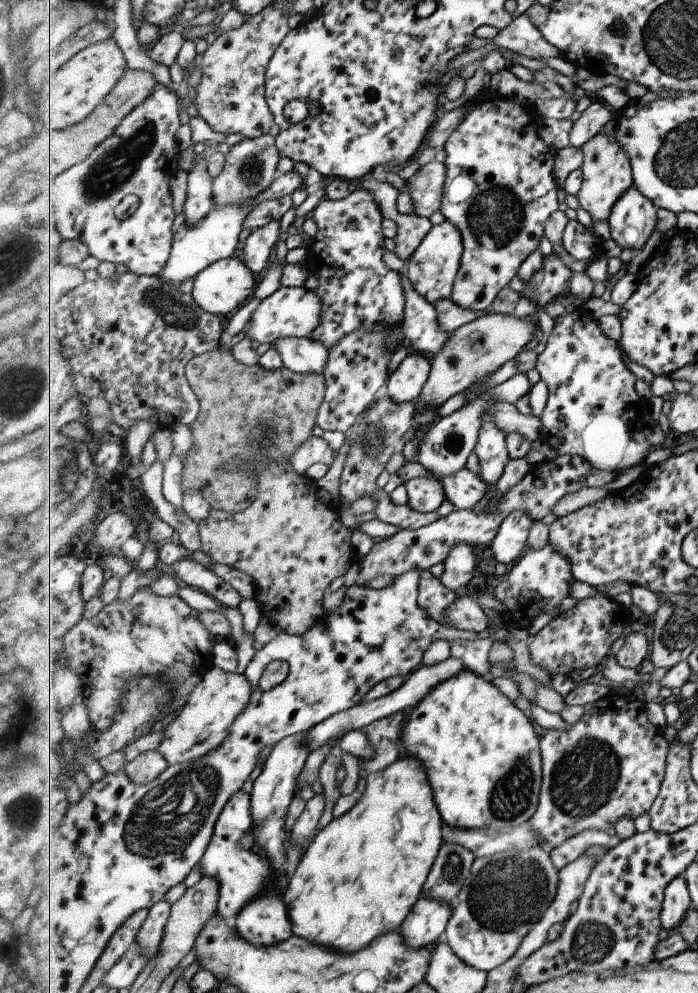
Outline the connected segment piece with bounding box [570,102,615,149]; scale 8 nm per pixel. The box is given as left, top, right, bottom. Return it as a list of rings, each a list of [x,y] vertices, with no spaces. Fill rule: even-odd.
[[[595,102],[595,104],[589,105],[582,112],[579,119],[574,122],[574,128],[570,137],[570,147],[579,149],[585,147],[587,142],[601,134],[603,128],[607,126],[607,122],[614,118],[615,116],[611,114],[611,110],[605,104]]]

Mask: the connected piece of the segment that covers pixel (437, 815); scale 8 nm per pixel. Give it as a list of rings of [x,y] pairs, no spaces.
[[[408,755],[403,759],[397,760],[386,770],[365,774],[365,770],[361,769],[361,772],[367,781],[367,788],[362,794],[359,803],[344,816],[334,818],[327,827],[318,832],[315,839],[306,848],[306,852],[296,872],[289,877],[288,887],[283,894],[286,908],[290,912],[291,923],[293,928],[295,928],[294,936],[315,942],[315,944],[325,946],[325,948],[333,948],[333,950],[339,950],[339,952],[343,950],[343,954],[349,955],[367,949],[381,936],[402,928],[402,925],[406,923],[406,919],[414,911],[418,901],[423,898],[425,885],[430,877],[431,870],[434,868],[433,864],[438,860],[444,846],[443,828],[445,823],[442,820],[441,812],[438,810],[438,805],[435,803],[433,790],[431,789],[430,780],[427,777],[423,762]]]

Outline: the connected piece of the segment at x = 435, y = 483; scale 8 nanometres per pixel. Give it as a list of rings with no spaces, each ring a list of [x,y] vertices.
[[[418,477],[405,484],[409,505],[414,510],[431,513],[437,511],[447,500],[446,488],[439,477]]]

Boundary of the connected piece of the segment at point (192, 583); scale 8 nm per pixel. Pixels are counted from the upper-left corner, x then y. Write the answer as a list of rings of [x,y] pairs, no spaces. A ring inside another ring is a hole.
[[[195,556],[186,557],[179,560],[173,567],[175,576],[184,585],[192,589],[201,590],[214,598],[219,604],[231,609],[240,609],[243,603],[243,596],[223,578],[213,574],[209,567],[196,562]]]

